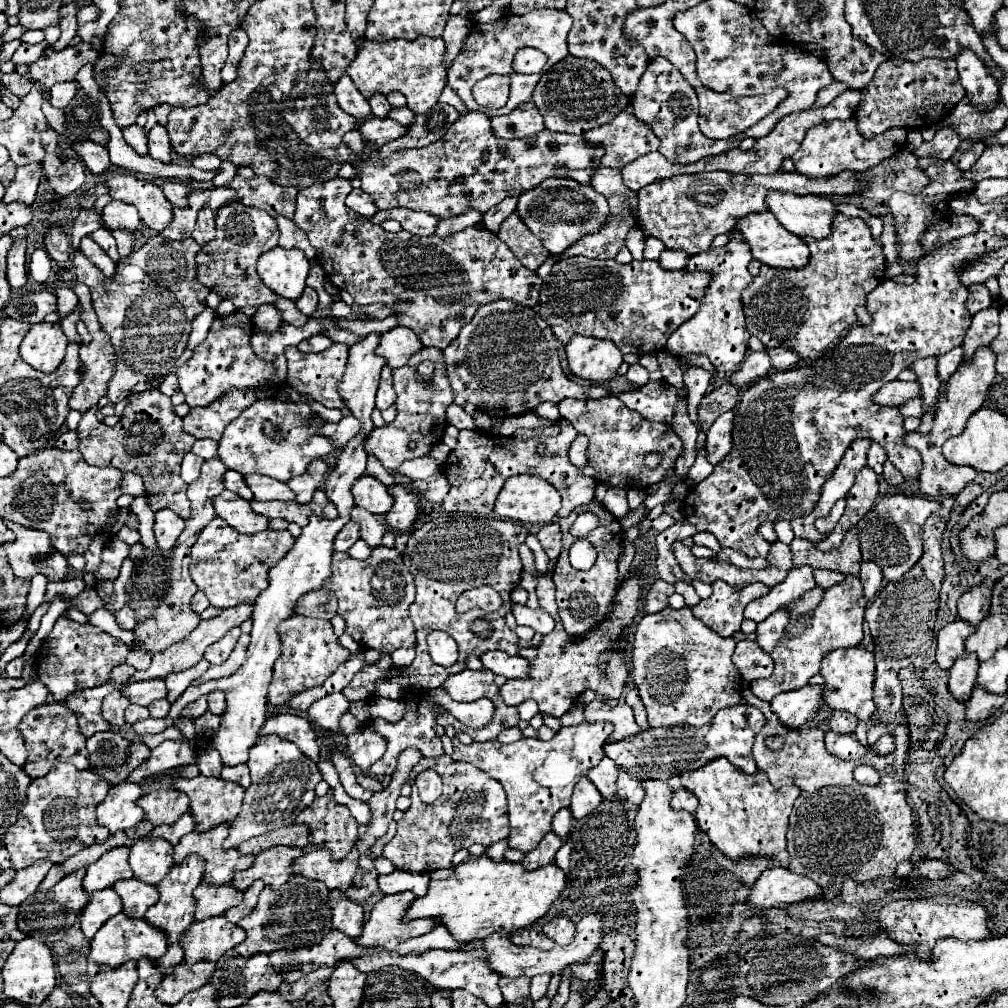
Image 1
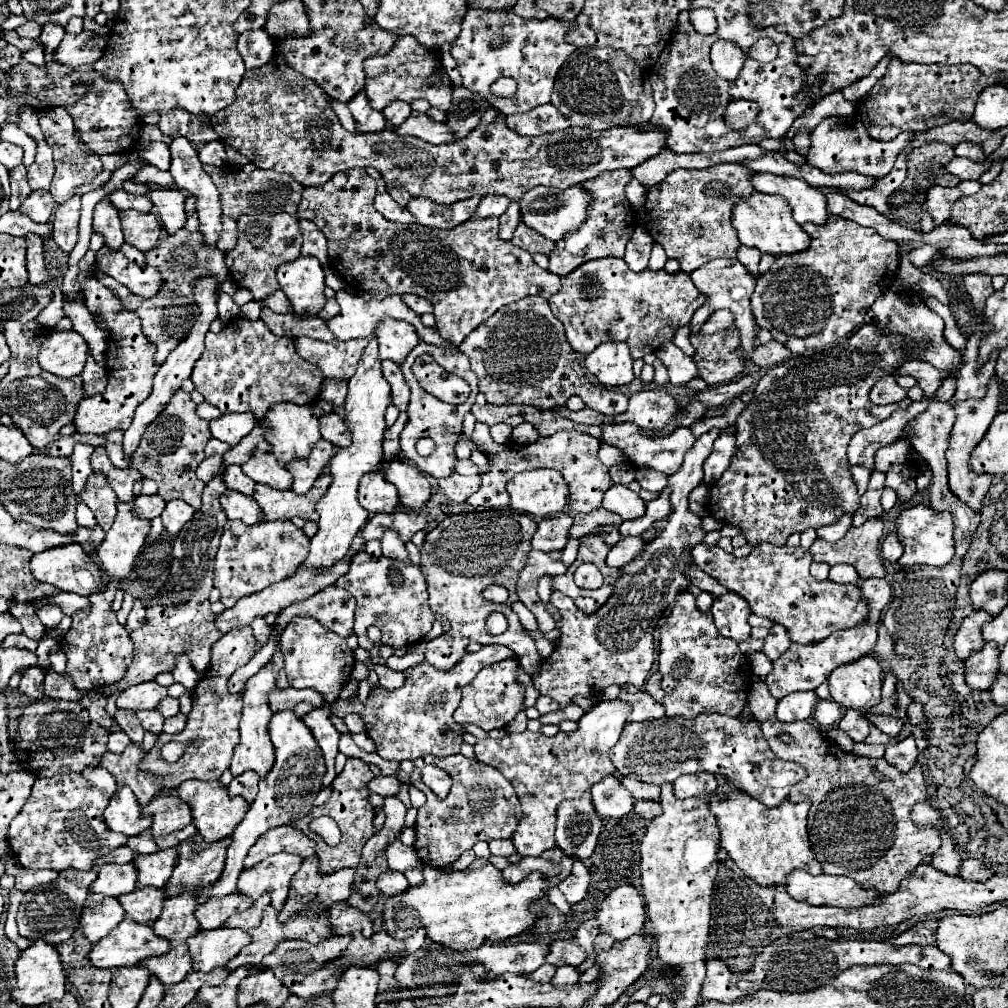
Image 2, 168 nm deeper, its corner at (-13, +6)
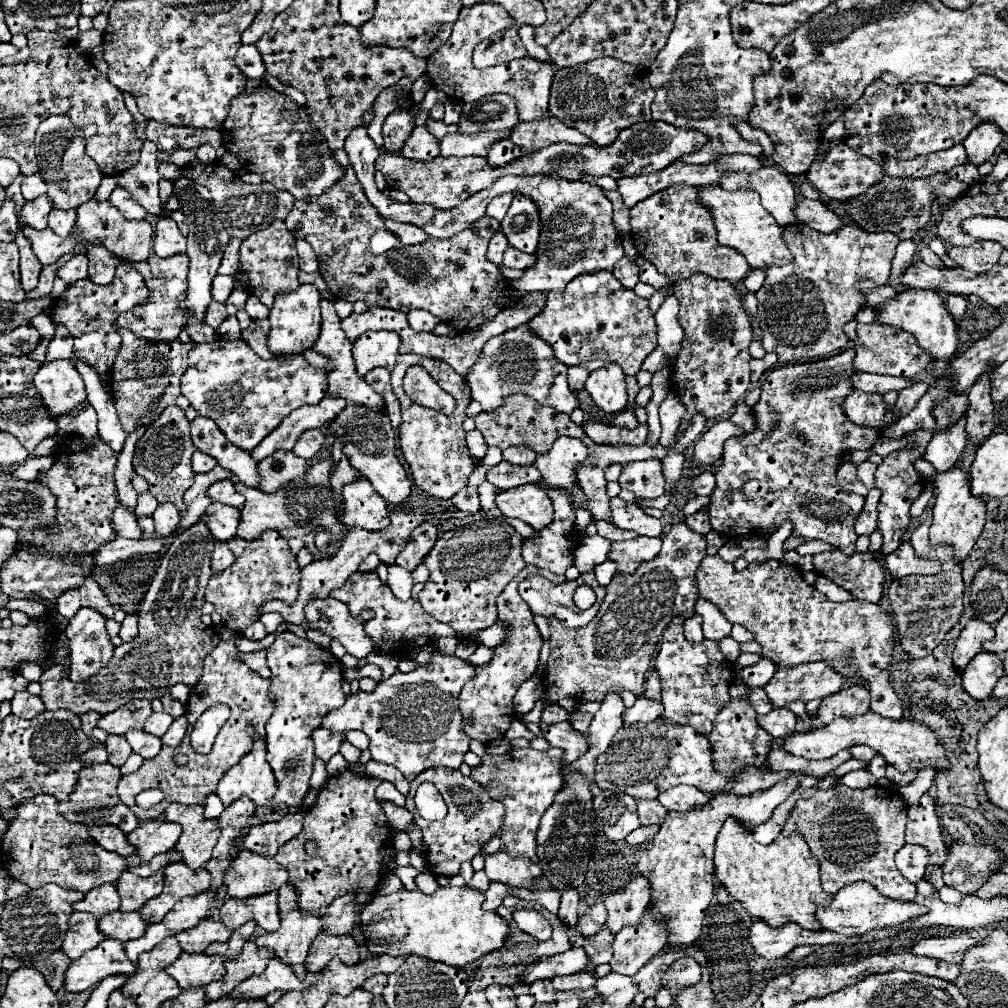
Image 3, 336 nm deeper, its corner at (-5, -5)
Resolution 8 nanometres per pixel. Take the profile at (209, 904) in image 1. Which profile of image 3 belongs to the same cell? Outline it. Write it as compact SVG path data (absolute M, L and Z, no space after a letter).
M201 920L197 926L179 932L175 938L183 952L197 954L197 952L205 952L205 948L211 942L227 942L229 936L231 936L229 928L225 928L225 924L221 924L219 920Z

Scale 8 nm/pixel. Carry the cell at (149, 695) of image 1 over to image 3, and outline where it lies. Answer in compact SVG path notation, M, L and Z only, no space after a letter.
M131 700L129 704L117 708L117 712L109 712L101 716L97 722L97 728L105 730L107 734L117 734L121 736L129 728L143 728L143 722L151 714L151 702L149 700Z

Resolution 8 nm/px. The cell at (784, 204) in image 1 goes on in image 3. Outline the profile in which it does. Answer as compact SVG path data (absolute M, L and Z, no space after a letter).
M763 166L753 174L735 172L735 174L723 176L719 186L725 190L753 188L761 196L761 206L773 214L779 226L797 224L797 218L793 216L795 188L789 176L781 172L781 168L777 166Z

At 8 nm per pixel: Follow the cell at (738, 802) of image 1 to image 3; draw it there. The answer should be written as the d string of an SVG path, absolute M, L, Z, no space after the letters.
M733 818L725 822L717 836L715 876L729 894L743 904L751 918L759 918L771 928L795 922L807 930L821 930L815 912L819 906L833 902L833 896L821 888L819 860L811 854L801 836L785 838L781 834L773 844L761 846L753 840L753 834L741 828Z

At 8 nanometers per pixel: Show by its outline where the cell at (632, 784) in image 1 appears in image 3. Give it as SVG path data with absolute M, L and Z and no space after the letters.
M641 826L637 830L633 830L625 840L631 844L631 846L639 846L639 844L645 844L649 840L653 840L653 836L659 832L659 826Z

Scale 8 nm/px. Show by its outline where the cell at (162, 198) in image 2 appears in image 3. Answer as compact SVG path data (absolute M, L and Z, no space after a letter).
M169 216L159 218L157 226L155 226L155 254L159 258L169 258L175 254L183 254L185 252L185 236L179 232L175 220L171 220Z

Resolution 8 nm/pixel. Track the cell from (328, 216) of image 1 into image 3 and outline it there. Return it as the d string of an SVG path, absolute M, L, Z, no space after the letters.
M341 148L341 150L333 150L331 156L345 168L345 174L321 196L303 198L295 202L293 210L285 218L285 224L295 238L301 238L313 246L319 258L319 274L325 280L327 290L333 294L335 300L349 300L349 302L363 300L369 306L383 306L401 312L423 308L459 332L471 332L473 328L479 328L485 320L491 320L493 316L497 316L497 312L509 306L509 298L517 292L511 290L509 280L501 276L499 268L495 264L489 264L487 260L487 242L499 230L497 220L483 216L481 220L473 222L467 230L459 232L453 238L427 240L425 244L417 244L417 246L403 246L397 240L397 236L381 228L385 226L385 222L379 216L379 212L369 204L361 188L361 182L357 180L347 160L347 152Z

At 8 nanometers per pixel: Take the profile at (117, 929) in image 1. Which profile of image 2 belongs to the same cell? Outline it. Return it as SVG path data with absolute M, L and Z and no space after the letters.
M125 917L125 921L109 933L109 937L103 937L91 947L89 961L101 969L133 967L143 959L167 953L169 949L171 943L155 935L149 925L141 925Z

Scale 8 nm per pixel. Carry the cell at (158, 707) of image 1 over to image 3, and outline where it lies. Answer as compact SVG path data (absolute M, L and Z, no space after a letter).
M161 712L161 714L151 714L149 718L147 718L147 722L145 722L145 732L149 732L149 734L153 734L153 736L157 736L157 738L161 738L167 730L169 730L169 726L171 726L171 722L173 722L173 718L167 714L167 712Z

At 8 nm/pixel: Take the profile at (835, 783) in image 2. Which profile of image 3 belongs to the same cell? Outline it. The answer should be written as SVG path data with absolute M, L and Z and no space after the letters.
M839 784L829 790L817 790L813 798L799 800L791 810L783 832L785 836L803 836L813 856L821 860L825 892L837 894L843 886L865 880L887 898L905 902L915 898L915 884L905 880L893 862L893 856L905 846L907 804L903 798L887 798L885 794L887 790L881 786L851 790Z

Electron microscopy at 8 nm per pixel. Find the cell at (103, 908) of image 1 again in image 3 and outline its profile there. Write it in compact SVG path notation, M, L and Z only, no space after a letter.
M73 912L69 918L69 930L61 944L61 950L71 960L77 960L77 958L81 958L83 952L95 948L103 940L105 940L105 936L101 936L101 932L97 932L95 916L89 916L87 912Z

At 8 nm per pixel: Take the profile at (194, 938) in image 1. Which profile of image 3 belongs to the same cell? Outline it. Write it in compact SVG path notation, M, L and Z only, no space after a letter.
M183 952L169 968L165 968L165 972L173 976L183 990L189 990L203 988L215 980L221 980L225 968L223 960L217 960L217 956Z

